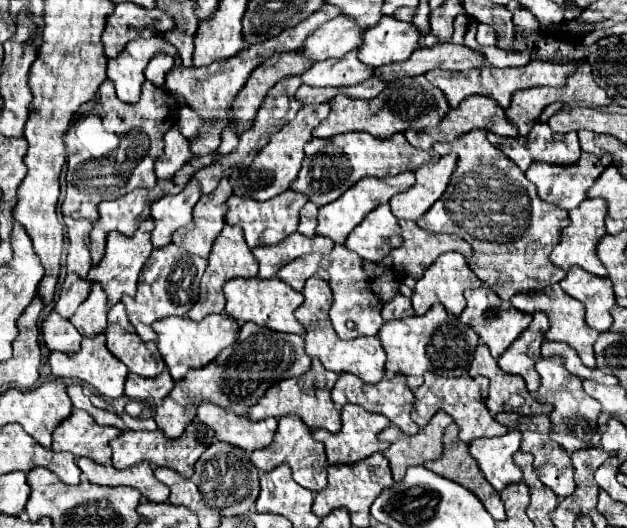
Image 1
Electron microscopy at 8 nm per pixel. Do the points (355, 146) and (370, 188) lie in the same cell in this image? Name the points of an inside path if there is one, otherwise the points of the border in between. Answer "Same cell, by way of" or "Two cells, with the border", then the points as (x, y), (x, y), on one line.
Two cells, with the border (318, 208), (336, 201), (349, 187), (356, 185), (357, 181), (364, 180), (364, 178), (383, 178), (398, 175), (405, 171), (414, 172)

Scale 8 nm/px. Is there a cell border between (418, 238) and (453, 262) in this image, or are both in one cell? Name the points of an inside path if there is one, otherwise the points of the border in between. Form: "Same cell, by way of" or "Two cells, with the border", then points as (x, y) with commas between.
Two cells, with the border (413, 288), (416, 282), (423, 277), (425, 271), (437, 260), (437, 257), (441, 256), (441, 253), (446, 253), (447, 251), (461, 253), (470, 262)

